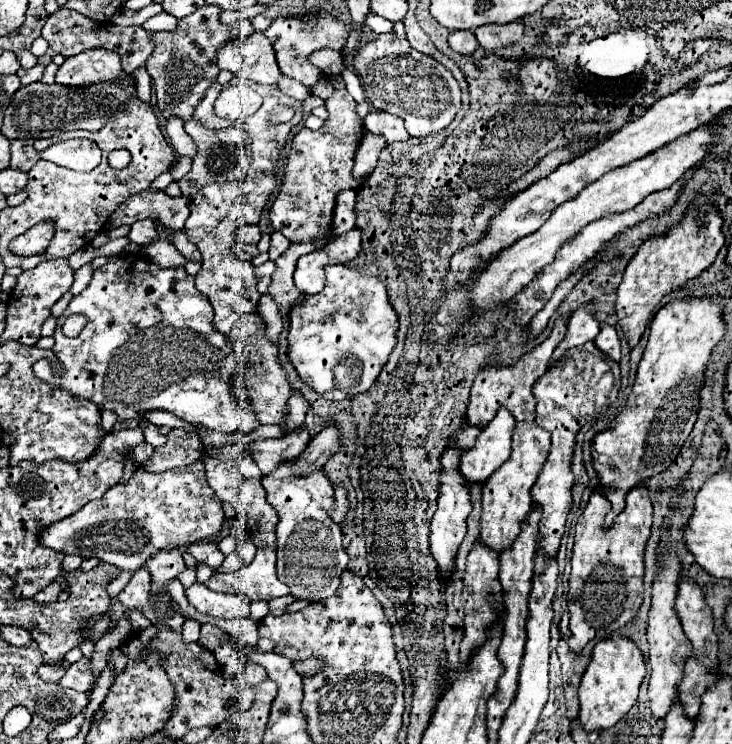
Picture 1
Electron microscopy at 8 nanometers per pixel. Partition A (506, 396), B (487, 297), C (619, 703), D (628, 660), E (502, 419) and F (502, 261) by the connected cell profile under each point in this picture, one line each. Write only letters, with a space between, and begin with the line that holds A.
A
B F
C D
E

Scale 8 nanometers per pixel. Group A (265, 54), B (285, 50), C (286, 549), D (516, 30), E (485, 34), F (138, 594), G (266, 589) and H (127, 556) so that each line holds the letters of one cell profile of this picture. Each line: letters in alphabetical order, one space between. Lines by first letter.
A
B
C
D E
F
G
H

